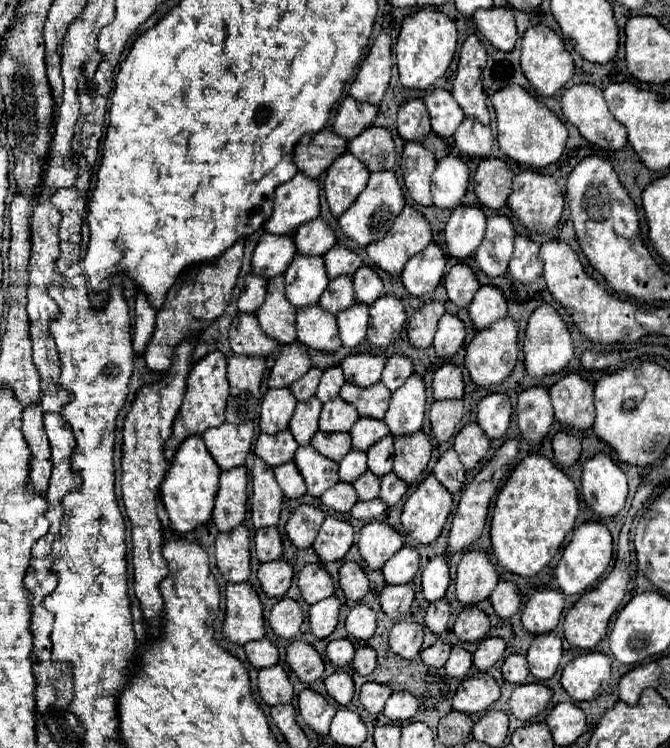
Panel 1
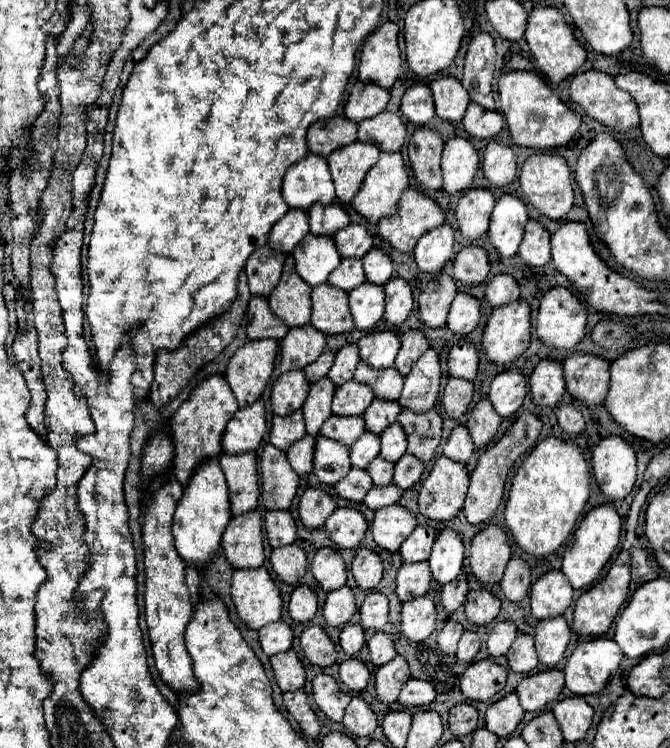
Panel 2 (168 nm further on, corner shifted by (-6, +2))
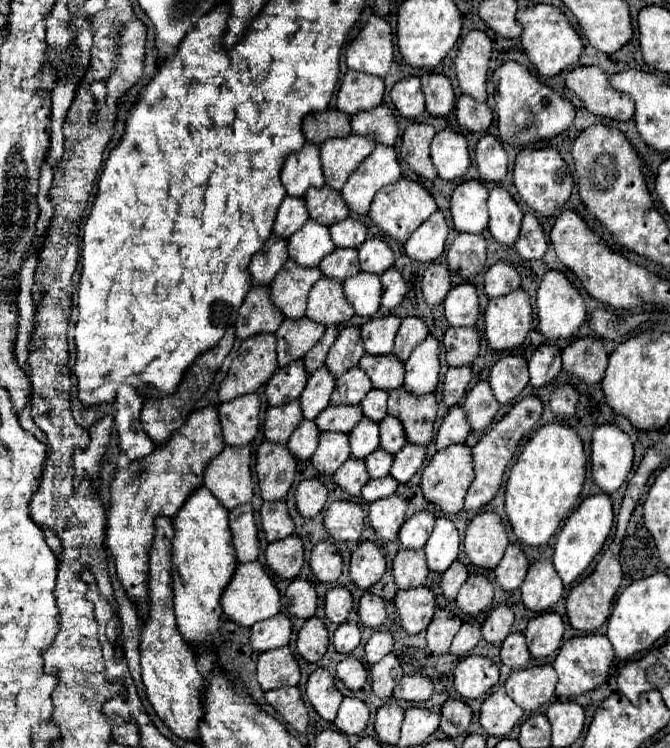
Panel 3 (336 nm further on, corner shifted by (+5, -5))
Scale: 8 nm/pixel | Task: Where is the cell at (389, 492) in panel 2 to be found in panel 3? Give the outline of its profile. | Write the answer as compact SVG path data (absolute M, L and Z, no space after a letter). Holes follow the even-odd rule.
M385 476L385 480L369 480L361 492L361 498L363 502L367 504L373 504L381 498L389 498L397 492L397 482L391 478L391 476Z

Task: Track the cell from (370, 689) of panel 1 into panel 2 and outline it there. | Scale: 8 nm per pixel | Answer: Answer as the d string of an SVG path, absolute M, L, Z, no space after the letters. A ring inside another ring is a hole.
M396 655L392 661L376 669L376 693L382 703L396 703L402 685L410 679L410 667L402 655Z

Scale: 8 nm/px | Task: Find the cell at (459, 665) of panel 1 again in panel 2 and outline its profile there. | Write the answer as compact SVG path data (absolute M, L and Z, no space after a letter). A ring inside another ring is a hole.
M464 631L464 635L458 641L456 657L462 659L462 661L472 661L476 657L480 645L482 645L482 641L480 641L480 637L478 637L476 631Z

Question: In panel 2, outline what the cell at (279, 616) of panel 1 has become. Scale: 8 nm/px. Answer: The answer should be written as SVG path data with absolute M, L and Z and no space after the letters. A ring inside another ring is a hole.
M298 585L292 595L290 595L290 605L288 605L290 617L298 623L308 623L318 611L318 595L314 589L308 585Z

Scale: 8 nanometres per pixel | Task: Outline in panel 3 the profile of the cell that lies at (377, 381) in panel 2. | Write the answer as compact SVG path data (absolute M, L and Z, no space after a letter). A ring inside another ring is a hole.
M363 354L363 358L359 360L359 368L365 370L373 388L383 392L393 392L395 388L399 388L405 374L405 366L393 354L389 356Z

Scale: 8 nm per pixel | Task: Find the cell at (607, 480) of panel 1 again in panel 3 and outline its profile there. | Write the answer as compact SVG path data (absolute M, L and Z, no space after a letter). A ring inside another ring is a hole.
M613 424L597 426L591 444L591 476L605 494L615 494L633 466L633 442Z

